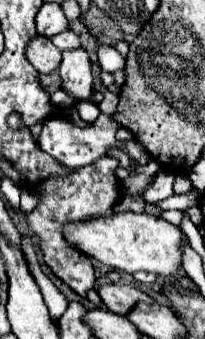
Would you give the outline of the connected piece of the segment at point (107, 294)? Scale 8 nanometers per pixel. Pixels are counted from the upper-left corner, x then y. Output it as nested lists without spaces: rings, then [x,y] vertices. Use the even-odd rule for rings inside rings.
[[[101,284],[97,294],[101,296],[107,310],[121,316],[125,316],[135,306],[135,302],[153,302],[145,292],[125,284]]]

